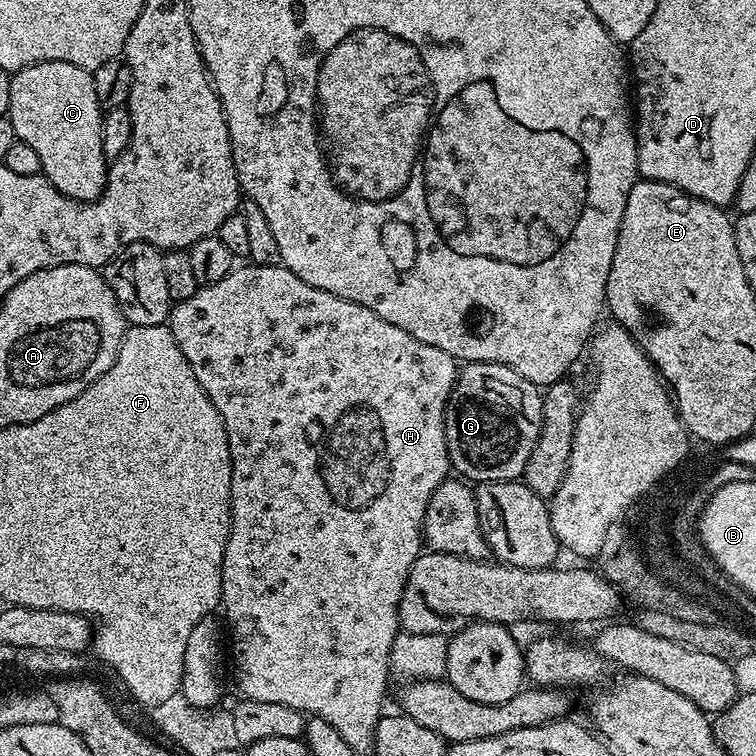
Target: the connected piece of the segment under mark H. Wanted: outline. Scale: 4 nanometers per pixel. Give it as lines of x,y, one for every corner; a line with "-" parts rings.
248,262
245,265
245,268
233,267
222,282
197,287
190,298
175,301
166,321
174,334
174,342
178,342
178,350
186,354
186,362
190,362
190,370
194,370
194,378
198,378
210,402
214,402
226,426
232,455
232,529
222,562
220,602
227,635
228,632
232,635
236,684
241,697
258,702
279,702
309,717
321,716
342,734
357,754
371,753
376,724
385,711
384,695
388,692
392,647
400,628
400,595
412,563
422,552
424,515
428,512
430,498
450,476
444,407
456,385
458,364
450,354
426,342
418,342
418,338
406,334
406,330
378,318
374,310
338,298
326,290
318,290
280,264

